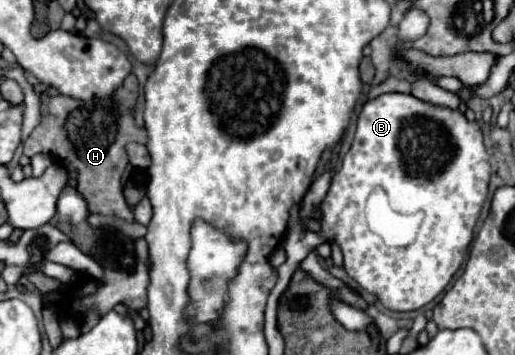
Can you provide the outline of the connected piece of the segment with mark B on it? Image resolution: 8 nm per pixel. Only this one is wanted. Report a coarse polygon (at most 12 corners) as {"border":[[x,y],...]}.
{"border":[[362,105],[320,205],[346,273],[416,311],[466,257],[480,123]]}

